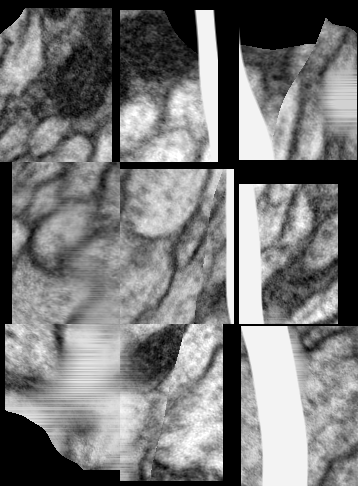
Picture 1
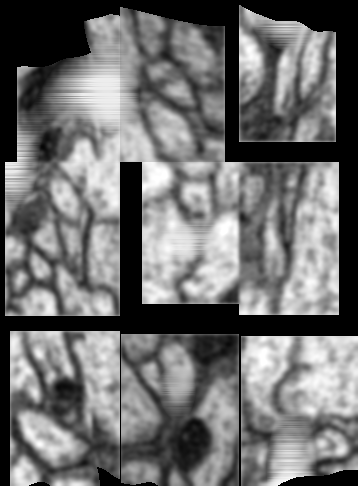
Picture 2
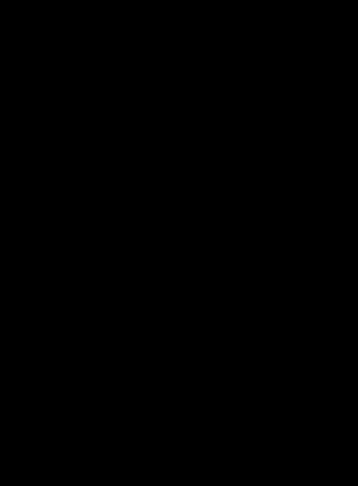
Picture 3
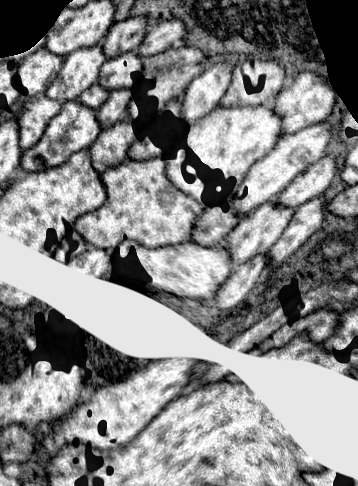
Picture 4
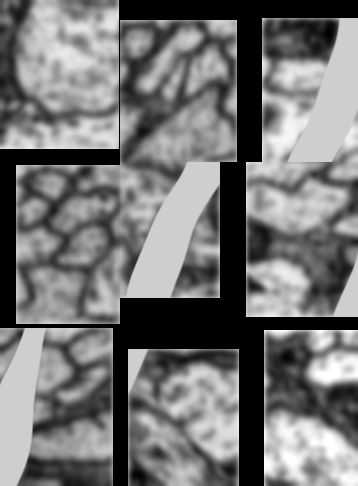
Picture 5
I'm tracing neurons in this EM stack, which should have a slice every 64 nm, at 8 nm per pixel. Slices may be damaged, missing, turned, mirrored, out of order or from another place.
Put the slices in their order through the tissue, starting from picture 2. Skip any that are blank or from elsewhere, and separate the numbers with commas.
2, 4, 1, 5

